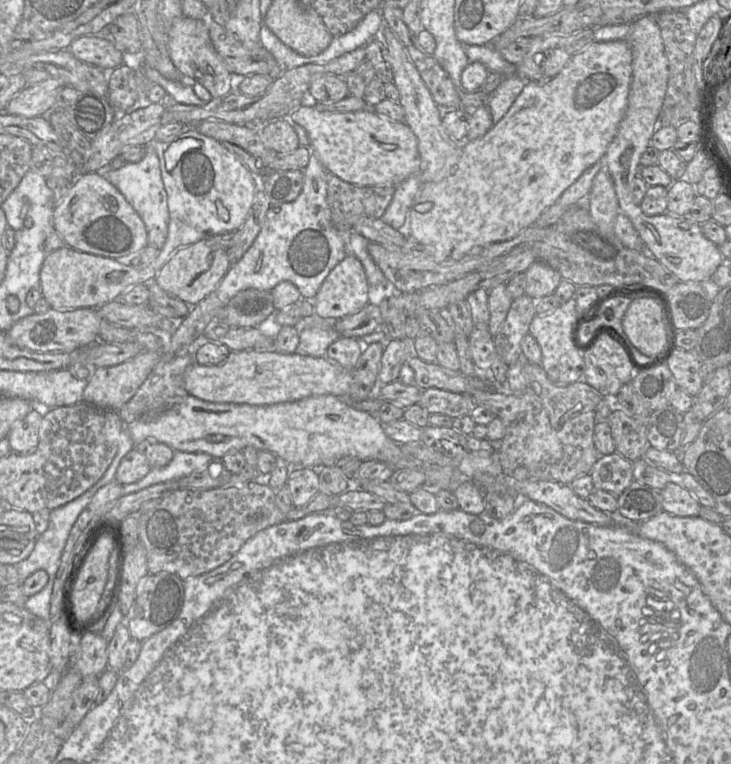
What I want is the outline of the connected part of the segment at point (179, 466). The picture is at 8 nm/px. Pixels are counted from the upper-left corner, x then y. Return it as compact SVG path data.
M175 451L169 464L151 471L136 483L123 485L123 495L135 493L152 485L167 481L178 481L192 473L202 472L215 458L202 452Z

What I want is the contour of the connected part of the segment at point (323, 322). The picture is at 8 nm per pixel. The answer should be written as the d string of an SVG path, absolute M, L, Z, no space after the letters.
M313 314L302 319L299 329L297 353L312 357L324 357L328 347L340 336L334 328L337 319L324 319Z

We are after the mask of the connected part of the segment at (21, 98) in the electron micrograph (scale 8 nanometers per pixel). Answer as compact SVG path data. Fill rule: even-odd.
M49 77L36 85L26 86L8 102L5 112L33 118L47 115L55 106L56 98L65 86L60 80Z

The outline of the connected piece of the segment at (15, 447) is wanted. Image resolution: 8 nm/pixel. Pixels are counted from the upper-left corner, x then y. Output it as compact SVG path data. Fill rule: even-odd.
M33 408L23 419L13 424L7 435L12 452L30 454L37 449L43 416Z

